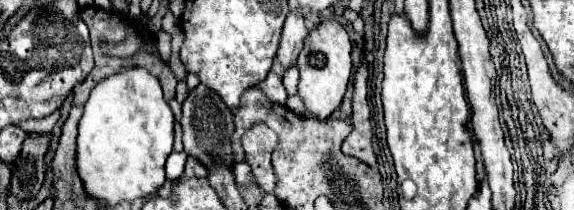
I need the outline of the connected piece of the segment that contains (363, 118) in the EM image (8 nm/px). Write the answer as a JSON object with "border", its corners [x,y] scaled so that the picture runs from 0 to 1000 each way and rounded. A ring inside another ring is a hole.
{"border":[[[631,276],[617,352],[617,448],[613,448],[613,629],[596,676],[596,714],[606,743],[620,743],[634,781],[657,800],[657,748],[648,705],[648,590],[645,514],[638,476],[638,390],[641,390],[641,295]]]}

